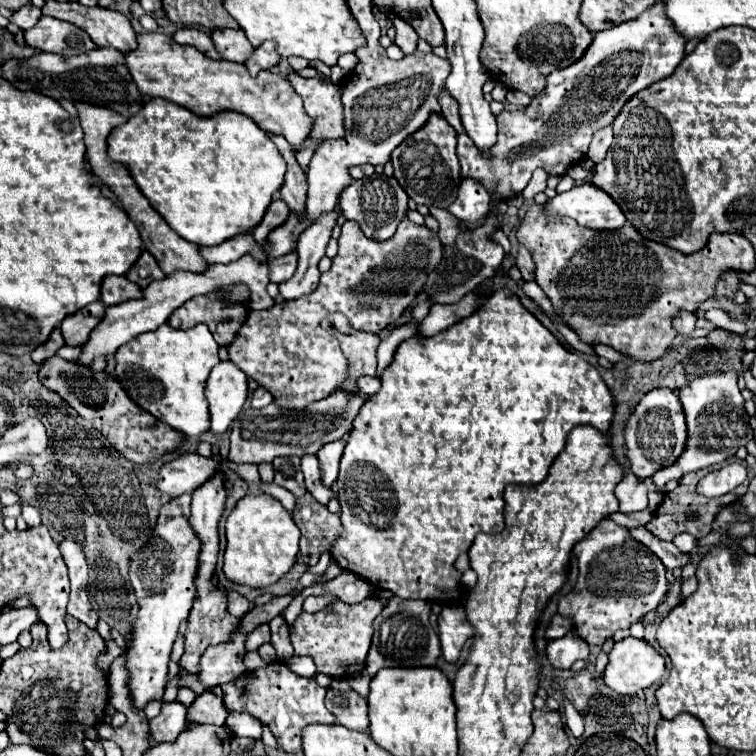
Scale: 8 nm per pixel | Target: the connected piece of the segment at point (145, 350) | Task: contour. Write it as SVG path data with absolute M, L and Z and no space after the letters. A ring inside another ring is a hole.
M164 323L156 331L142 333L122 345L114 359L114 375L138 407L188 437L198 437L208 431L208 401L204 397L204 383L220 359L218 343L212 339L212 333L204 327L204 323L186 331Z

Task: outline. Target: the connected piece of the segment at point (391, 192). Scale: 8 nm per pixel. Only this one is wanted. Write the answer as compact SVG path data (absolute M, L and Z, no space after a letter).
M374 173L372 177L352 181L352 185L348 185L340 193L338 207L346 219L354 219L360 223L360 229L364 231L364 235L368 235L370 239L376 239L376 241L384 241L394 235L400 219L406 215L408 195L394 179L382 179L382 175Z

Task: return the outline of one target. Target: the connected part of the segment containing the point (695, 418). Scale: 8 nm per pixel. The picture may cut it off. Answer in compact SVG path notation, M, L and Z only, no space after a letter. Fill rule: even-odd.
M728 371L728 373L720 373L720 375L696 377L694 381L680 387L678 397L682 401L684 415L686 415L688 439L686 439L686 447L684 447L682 455L676 459L676 463L672 463L670 467L664 467L662 471L658 471L652 477L656 485L664 485L672 479L680 479L686 473L700 471L710 465L722 463L728 457L736 455L736 449L746 445L754 437L754 433L748 425L748 413L744 409L744 399L738 389L736 373Z

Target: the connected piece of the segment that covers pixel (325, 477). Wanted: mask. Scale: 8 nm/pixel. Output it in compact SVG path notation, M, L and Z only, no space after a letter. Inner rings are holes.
M344 439L340 441L332 441L328 445L324 445L320 451L318 451L318 461L320 461L320 471L322 471L322 483L326 487L330 487L336 477L338 477L338 463L340 463L340 455L344 451Z

